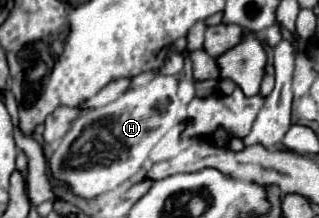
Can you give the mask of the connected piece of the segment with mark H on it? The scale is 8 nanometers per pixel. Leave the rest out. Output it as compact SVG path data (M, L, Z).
M158 74L152 82L126 90L118 100L102 108L82 112L50 158L52 176L58 182L68 184L72 192L82 198L94 198L114 190L136 176L148 160L152 148L182 116L182 104L176 96L180 78L182 74Z

